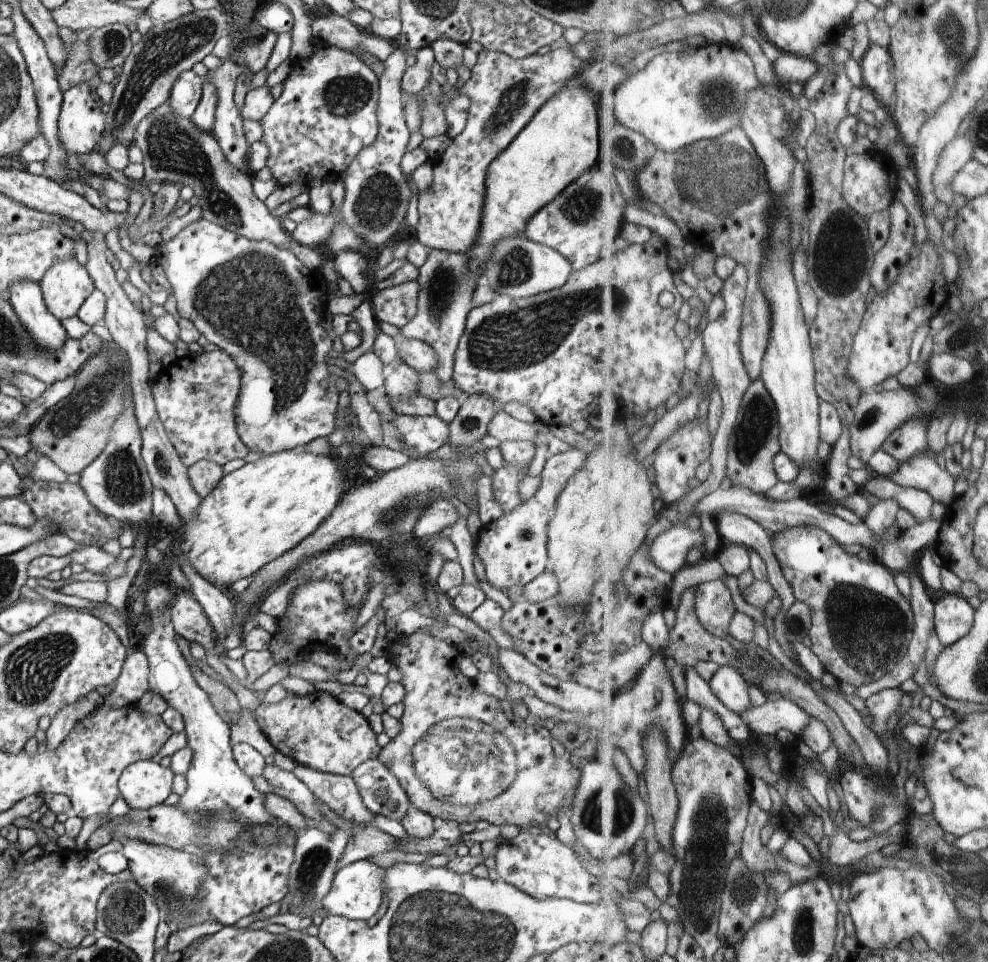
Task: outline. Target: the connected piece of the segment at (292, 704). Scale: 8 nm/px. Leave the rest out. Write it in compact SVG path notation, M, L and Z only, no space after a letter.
M315 690L306 696L287 696L276 704L260 705L256 709L256 722L277 751L290 756L304 767L315 768L322 772L351 776L357 766L367 760L377 759L381 751L376 741L377 734L368 722L368 718L361 712L343 705L336 697L324 691Z

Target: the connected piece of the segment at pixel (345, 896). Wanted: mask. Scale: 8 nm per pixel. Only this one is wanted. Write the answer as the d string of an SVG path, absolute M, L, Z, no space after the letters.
M369 859L344 865L337 870L333 878L332 888L323 900L323 907L330 915L340 915L352 920L370 920L380 908L382 902L382 882L385 870L372 863Z

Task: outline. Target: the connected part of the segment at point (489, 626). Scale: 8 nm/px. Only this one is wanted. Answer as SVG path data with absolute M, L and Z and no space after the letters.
M485 598L484 602L469 614L471 618L482 630L491 634L497 642L497 646L502 649L516 650L517 646L510 635L506 635L502 626L504 609L500 604L490 598Z

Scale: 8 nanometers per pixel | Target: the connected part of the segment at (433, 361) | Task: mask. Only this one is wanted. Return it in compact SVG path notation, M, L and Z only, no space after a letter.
M418 339L404 340L399 347L398 356L399 360L418 373L434 373L439 364L435 348Z

